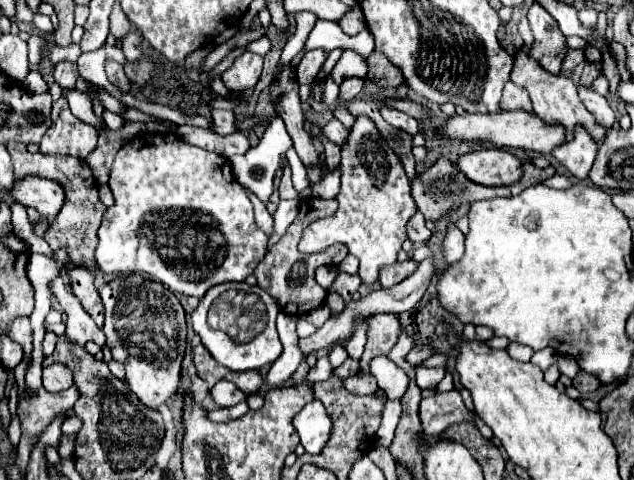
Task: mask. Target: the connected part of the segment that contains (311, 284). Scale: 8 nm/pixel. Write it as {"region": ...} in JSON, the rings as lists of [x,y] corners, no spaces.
{"region":[[[304,198],[300,202],[300,212],[296,216],[296,220],[288,226],[284,238],[280,238],[266,254],[266,258],[258,264],[254,276],[258,278],[258,286],[262,290],[266,290],[270,296],[274,296],[274,300],[278,302],[278,306],[286,312],[286,314],[292,314],[292,316],[302,316],[306,314],[308,310],[312,308],[318,308],[324,300],[326,300],[326,290],[322,286],[318,286],[318,282],[314,280],[314,272],[318,266],[334,266],[334,264],[340,264],[340,254],[348,254],[346,246],[342,244],[334,244],[330,246],[328,250],[320,252],[320,254],[312,254],[312,256],[306,256],[306,254],[300,254],[298,252],[298,242],[300,242],[300,236],[304,232],[304,228],[308,224],[312,224],[314,220],[318,218],[324,218],[324,216],[332,216],[334,212],[338,210],[338,202],[336,200],[324,200],[324,198]]]}

